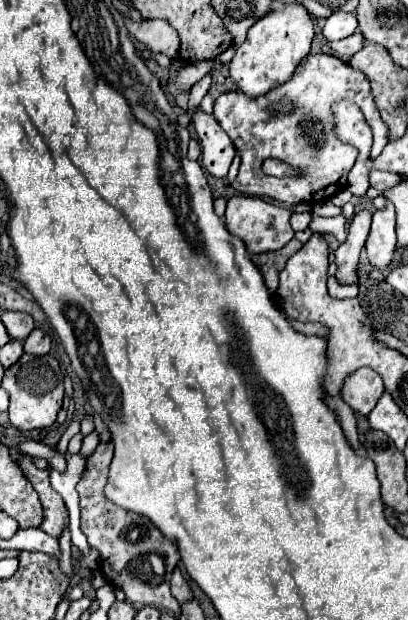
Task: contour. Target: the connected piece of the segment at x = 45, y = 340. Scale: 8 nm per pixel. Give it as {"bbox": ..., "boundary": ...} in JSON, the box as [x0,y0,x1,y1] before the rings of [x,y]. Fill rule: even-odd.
{"bbox":[25,328,51,356],"boundary":[[[35,328],[25,340],[25,352],[39,356],[39,354],[47,354],[49,350],[51,350],[51,338],[43,330]]]}

